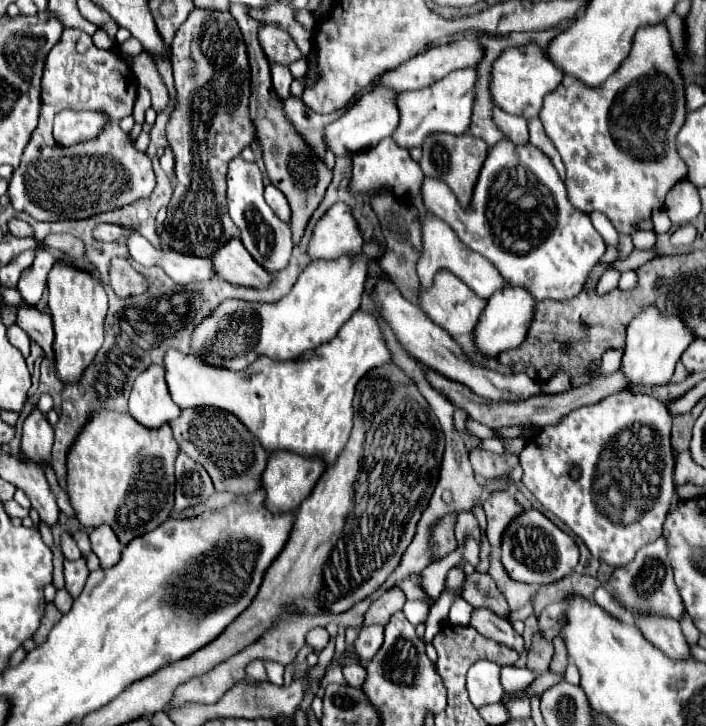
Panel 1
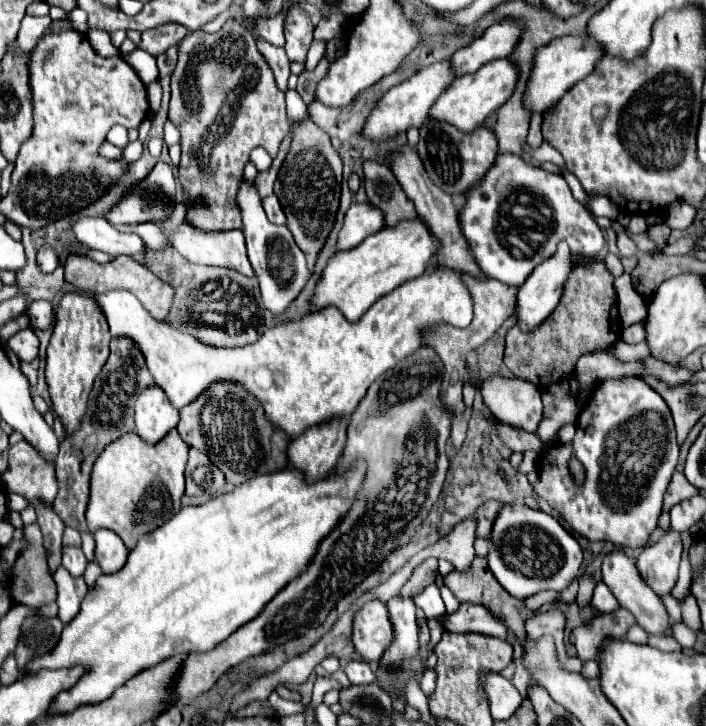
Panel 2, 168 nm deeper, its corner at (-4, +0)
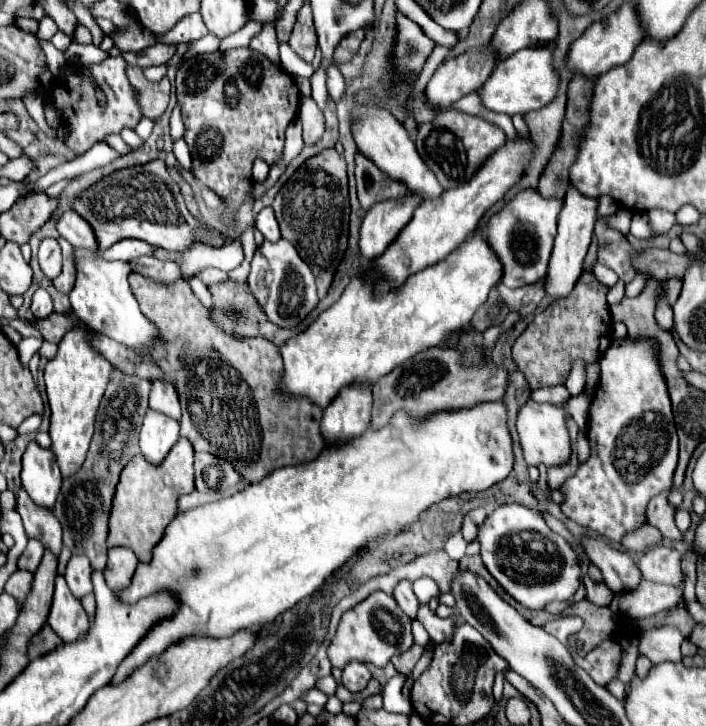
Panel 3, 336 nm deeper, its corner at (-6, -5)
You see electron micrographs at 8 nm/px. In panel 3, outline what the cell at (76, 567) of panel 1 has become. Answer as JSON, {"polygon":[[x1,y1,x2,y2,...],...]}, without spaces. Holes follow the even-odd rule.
{"polygon":[[64,576,56,578,56,590,54,590,54,602,48,614,48,624,54,628,54,632,64,642,74,642,86,634,90,628,88,614,78,598,70,594,70,588,66,586]]}

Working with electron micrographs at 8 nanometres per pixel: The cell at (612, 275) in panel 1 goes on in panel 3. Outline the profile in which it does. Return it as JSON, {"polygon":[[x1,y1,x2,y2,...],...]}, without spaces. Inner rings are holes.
{"polygon":[[594,264,594,268,592,268,592,272,594,272,594,276,604,284,604,286,614,286,616,282,618,282,618,274,614,272,614,270,610,270,608,266,604,266,604,264]]}

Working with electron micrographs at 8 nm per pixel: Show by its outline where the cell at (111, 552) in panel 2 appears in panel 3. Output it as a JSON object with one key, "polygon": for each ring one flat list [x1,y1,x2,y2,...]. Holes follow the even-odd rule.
{"polygon":[[110,548,108,550,108,564,104,568,106,584,114,592,126,588,132,580,136,564,138,564,138,558,134,556,134,552,130,552,126,548]]}

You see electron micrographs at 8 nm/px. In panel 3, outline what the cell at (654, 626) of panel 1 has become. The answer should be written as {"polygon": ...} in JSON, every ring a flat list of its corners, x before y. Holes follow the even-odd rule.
{"polygon":[[582,538,588,558,602,570,606,586,614,594,634,592,642,582,642,572,638,564,624,550,612,548,600,538]]}

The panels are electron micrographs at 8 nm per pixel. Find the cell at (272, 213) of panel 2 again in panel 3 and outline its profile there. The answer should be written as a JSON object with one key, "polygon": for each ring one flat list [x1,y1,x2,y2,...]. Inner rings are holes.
{"polygon":[[272,206,260,210,260,214,256,216,256,228,258,228,258,230,264,234,264,238,270,240,270,242,276,242,276,240,280,238,278,220,276,220,276,216,274,216]]}

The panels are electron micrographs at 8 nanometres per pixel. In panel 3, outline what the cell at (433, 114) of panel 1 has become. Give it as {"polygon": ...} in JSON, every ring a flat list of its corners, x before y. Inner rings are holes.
{"polygon":[[552,44,540,48,526,48,498,62,488,80,476,90,482,106,492,112,504,112,510,116,526,114,530,110,546,106,554,98,558,88,558,76,552,70,552,48]]}

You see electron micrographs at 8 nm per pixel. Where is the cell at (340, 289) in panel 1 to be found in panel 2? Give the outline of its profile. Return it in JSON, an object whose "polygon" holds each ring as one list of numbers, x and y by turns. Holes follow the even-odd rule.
{"polygon":[[420,219,400,221,394,227,384,227,380,233,364,239,358,247,338,251,326,265,322,279,316,285,312,307,336,305,348,321,358,321,376,299,384,297,404,281,420,277,438,251,438,239]]}

